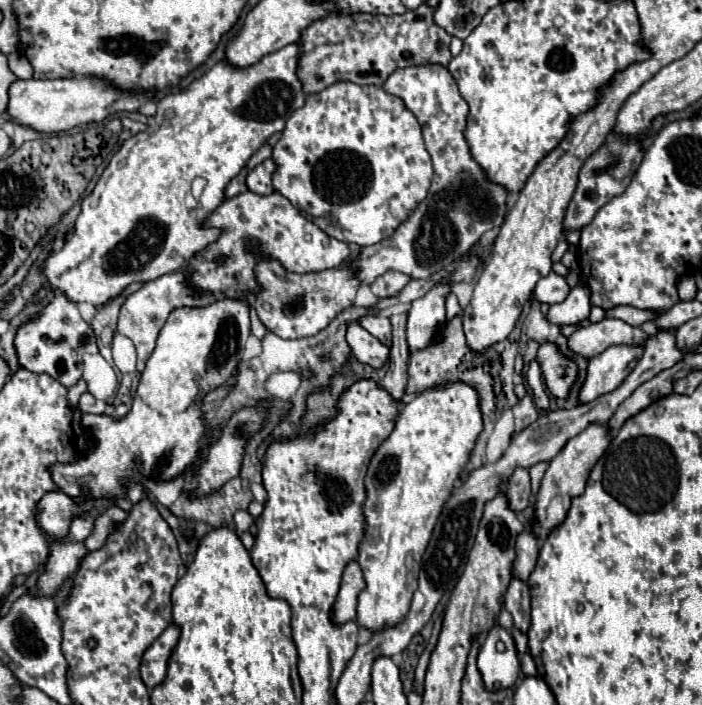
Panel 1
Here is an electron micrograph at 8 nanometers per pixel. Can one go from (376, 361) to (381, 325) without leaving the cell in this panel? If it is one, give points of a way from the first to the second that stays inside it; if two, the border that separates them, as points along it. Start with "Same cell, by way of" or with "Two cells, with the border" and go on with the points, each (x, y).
Two cells, with the border (358, 322), (361, 324), (361, 327), (364, 327), (367, 331), (369, 331), (369, 333), (371, 333), (373, 337), (380, 339), (381, 343), (390, 346)

